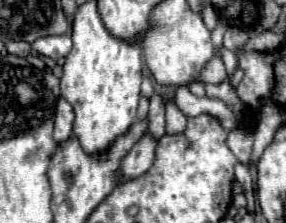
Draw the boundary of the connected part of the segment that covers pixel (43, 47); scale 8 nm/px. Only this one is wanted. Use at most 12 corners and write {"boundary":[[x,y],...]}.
{"boundary":[[45,36],[33,50],[59,60],[71,52],[71,36]]}

